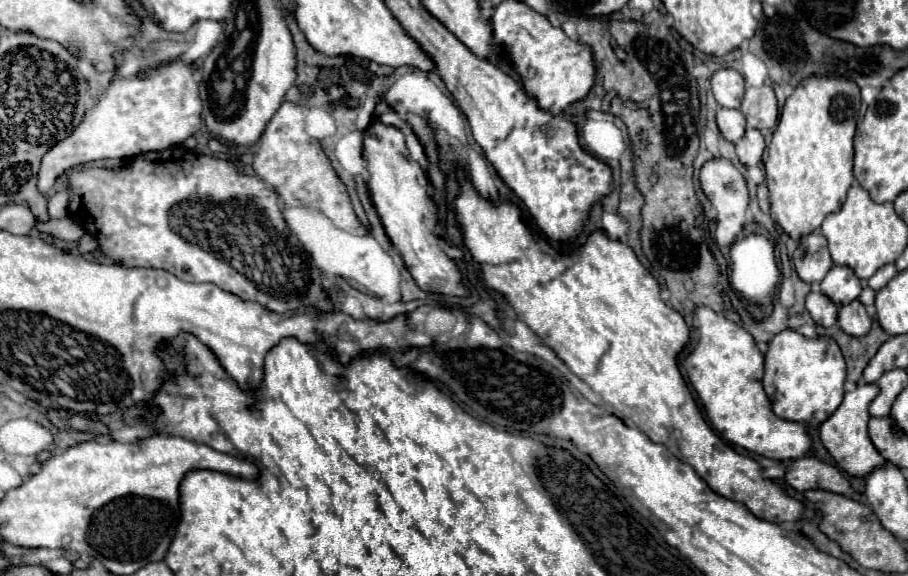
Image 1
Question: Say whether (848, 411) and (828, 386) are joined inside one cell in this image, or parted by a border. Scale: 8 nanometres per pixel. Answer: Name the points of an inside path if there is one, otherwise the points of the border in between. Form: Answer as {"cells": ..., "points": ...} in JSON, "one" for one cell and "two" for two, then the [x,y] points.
{"cells":"two","points":[[818,426],[837,410],[846,392]]}

